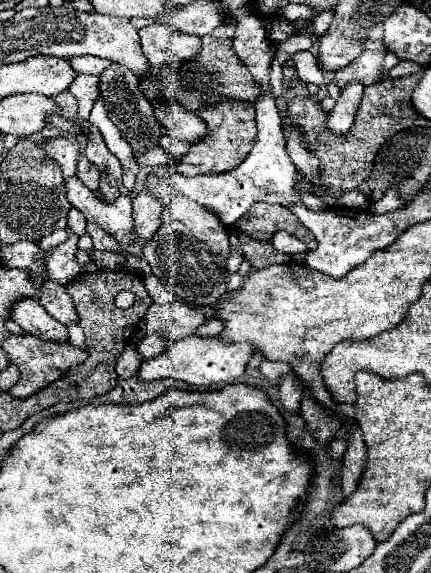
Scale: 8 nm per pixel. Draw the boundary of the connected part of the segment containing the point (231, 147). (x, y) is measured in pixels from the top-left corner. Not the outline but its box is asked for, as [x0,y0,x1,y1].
[175,105,257,177]

